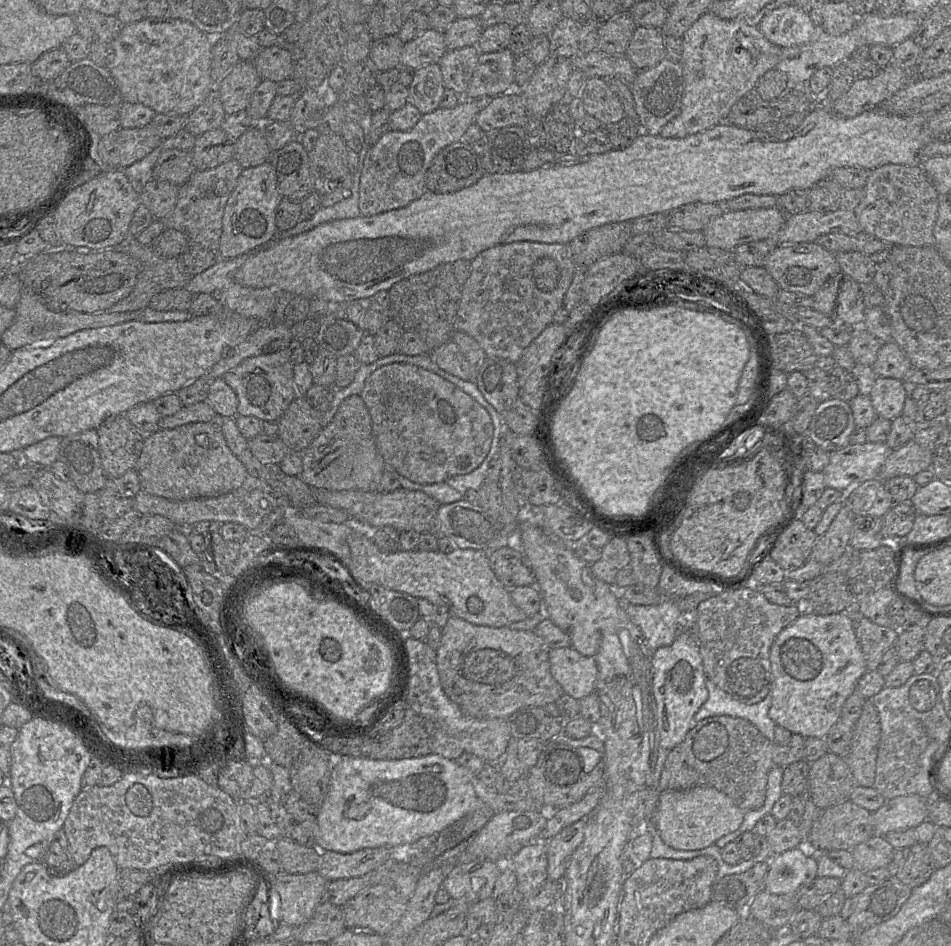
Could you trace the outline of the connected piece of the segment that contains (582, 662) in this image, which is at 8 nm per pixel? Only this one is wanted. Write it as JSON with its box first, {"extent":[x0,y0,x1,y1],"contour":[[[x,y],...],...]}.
{"extent":[549,647,598,700],"contour":[[[572,647],[553,648],[549,650],[549,663],[564,694],[581,700],[594,693],[598,676],[594,657],[584,656]]]}

